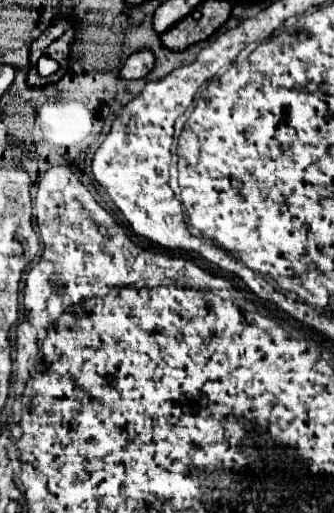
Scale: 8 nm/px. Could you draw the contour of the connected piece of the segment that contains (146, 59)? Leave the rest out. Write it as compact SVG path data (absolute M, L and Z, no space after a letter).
M143 48L127 58L125 66L121 68L121 78L127 80L145 78L153 70L153 66L155 66L155 54L149 48Z

